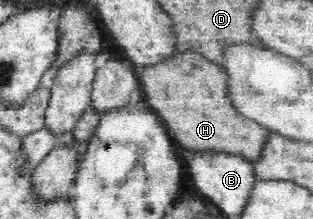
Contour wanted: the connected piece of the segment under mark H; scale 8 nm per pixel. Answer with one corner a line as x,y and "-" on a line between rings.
185,52
185,53
175,53
171,58
167,58
165,62
161,62
161,64
157,64
157,66
147,66
147,68
141,67
139,65
135,66
135,73
137,73
137,77
139,77
139,87
138,92
141,96
144,97
144,100
147,100
149,105
153,106
154,112
159,114
159,117
162,118
165,126
167,126
167,130
169,131
169,135
171,138
175,138
177,142
181,142
187,150
191,150
190,154
196,153
201,154
201,152
226,152
231,155
241,155
244,159
248,161
257,161
261,156
263,156
263,144
267,144
269,142
269,136
271,136
272,132
263,125
259,125
257,122
250,120
247,116
244,116
233,101
231,101
231,89
229,89
229,75
222,69
220,66
213,64
207,57
199,53
193,52

